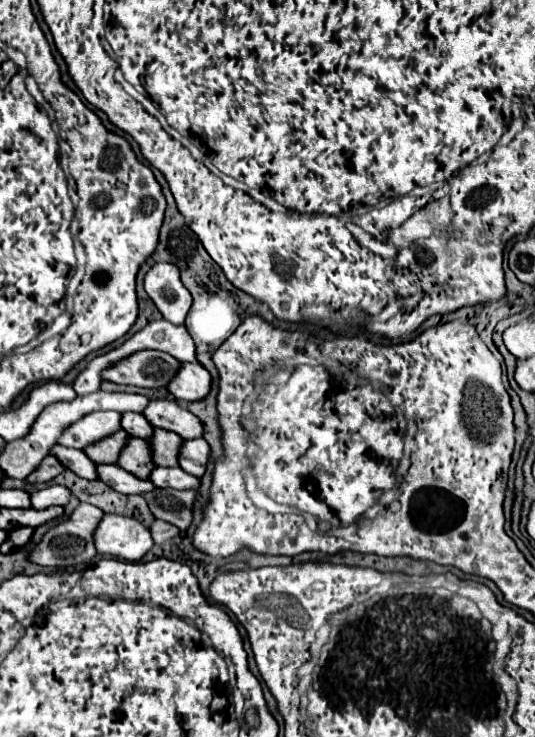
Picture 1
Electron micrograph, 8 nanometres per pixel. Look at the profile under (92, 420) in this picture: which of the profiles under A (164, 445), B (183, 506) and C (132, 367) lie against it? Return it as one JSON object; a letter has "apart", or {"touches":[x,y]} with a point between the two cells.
{"A":"apart","B":"apart","C":"apart"}

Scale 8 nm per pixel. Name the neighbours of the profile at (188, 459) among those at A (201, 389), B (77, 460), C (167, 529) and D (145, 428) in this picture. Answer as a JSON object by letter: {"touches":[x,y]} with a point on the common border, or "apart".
{"A":"apart","B":"apart","C":"apart","D":"apart"}

